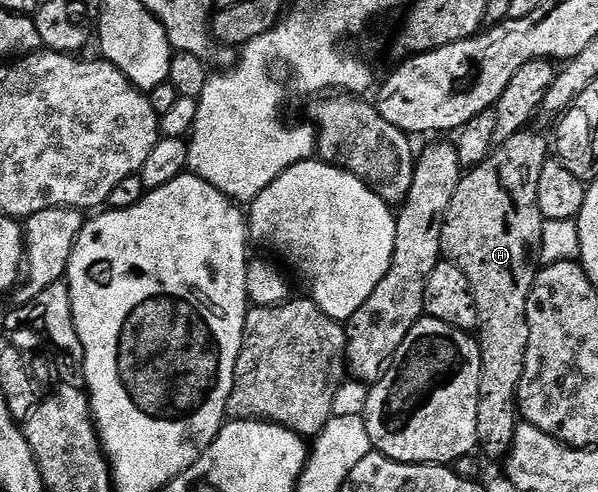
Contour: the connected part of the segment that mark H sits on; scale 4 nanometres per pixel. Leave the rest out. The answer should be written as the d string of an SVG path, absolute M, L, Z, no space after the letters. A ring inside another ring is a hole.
M534 131L516 133L511 135L511 139L500 142L489 154L488 159L479 163L475 168L468 170L462 176L459 187L451 199L451 207L447 207L447 219L443 223L443 235L441 236L441 252L444 260L455 263L463 275L467 275L467 283L471 283L475 303L479 311L479 344L481 346L481 394L479 395L479 427L477 428L477 443L480 452L485 452L489 457L498 457L504 459L509 456L509 448L513 445L515 431L519 424L519 410L517 408L517 392L519 383L523 379L523 367L525 366L525 352L529 342L529 324L527 323L527 299L531 295L531 287L535 283L539 272L538 253L541 248L541 227L543 218L539 211L539 174L543 172L546 161L551 157L551 145L544 141L539 134Z

